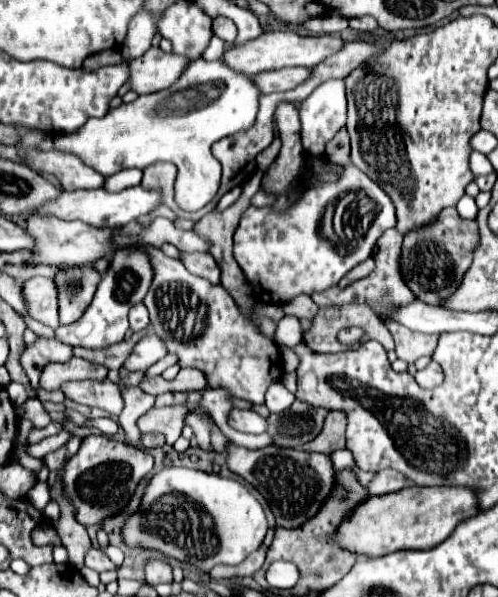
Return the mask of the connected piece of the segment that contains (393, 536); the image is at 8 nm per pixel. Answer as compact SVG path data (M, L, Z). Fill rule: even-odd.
M407 486L403 490L367 496L335 530L335 544L343 550L375 558L397 550L425 550L441 544L461 520L479 512L477 496L469 488L457 486Z

